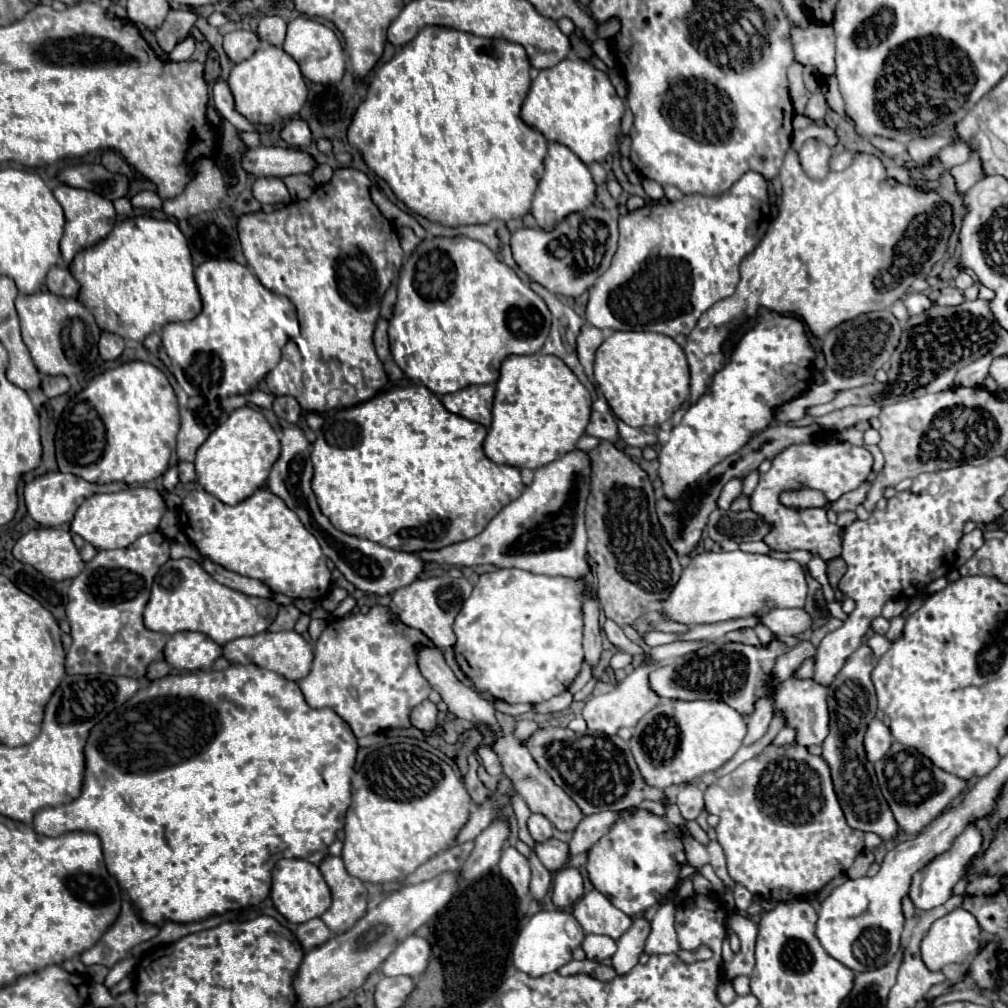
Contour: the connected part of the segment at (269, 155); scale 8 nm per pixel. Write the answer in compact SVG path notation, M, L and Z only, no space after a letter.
M248 148L242 154L242 168L254 176L288 176L310 174L316 162L310 154L296 148Z

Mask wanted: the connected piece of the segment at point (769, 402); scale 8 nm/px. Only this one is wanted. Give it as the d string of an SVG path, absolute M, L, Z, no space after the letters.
M760 310L756 326L740 338L730 364L714 376L710 394L684 412L682 420L672 428L670 440L660 448L658 476L664 496L672 502L678 500L688 486L708 474L714 464L720 464L726 456L740 450L754 434L762 432L772 420L776 406L808 390L812 360L814 350L798 318Z

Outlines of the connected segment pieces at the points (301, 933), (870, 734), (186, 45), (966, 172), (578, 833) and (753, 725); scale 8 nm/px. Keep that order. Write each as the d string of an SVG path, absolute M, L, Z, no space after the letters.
M320 918L308 920L308 922L300 924L296 930L296 938L304 950L310 950L312 946L326 942L330 936L332 936L332 932L328 930L328 926Z
M874 718L864 736L864 748L866 748L868 760L878 762L880 758L884 758L884 754L890 750L890 746L892 746L892 734L890 734L888 726L884 726L884 722Z
M188 34L188 36L186 36L182 42L178 42L176 48L170 52L170 60L172 60L172 62L186 62L186 60L192 58L194 50L196 50L196 40L194 40L194 36Z
M972 156L972 160L968 160L966 164L954 166L952 168L952 176L956 180L956 188L966 194L974 184L978 184L984 176L980 174L980 162L976 160L976 156Z
M618 812L592 814L592 816L584 818L572 832L572 838L568 840L568 854L576 856L576 854L590 850L590 846L610 830L610 826L612 826L612 822L616 822L616 818L618 818Z
M770 696L756 700L756 710L746 718L748 734L744 738L744 746L752 746L754 742L758 742L768 732L770 720L772 720L772 700L770 700Z

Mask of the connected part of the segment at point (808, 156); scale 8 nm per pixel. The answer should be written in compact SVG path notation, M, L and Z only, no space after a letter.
M808 140L800 148L800 164L810 178L822 180L828 174L828 162L830 162L830 148L824 142Z

